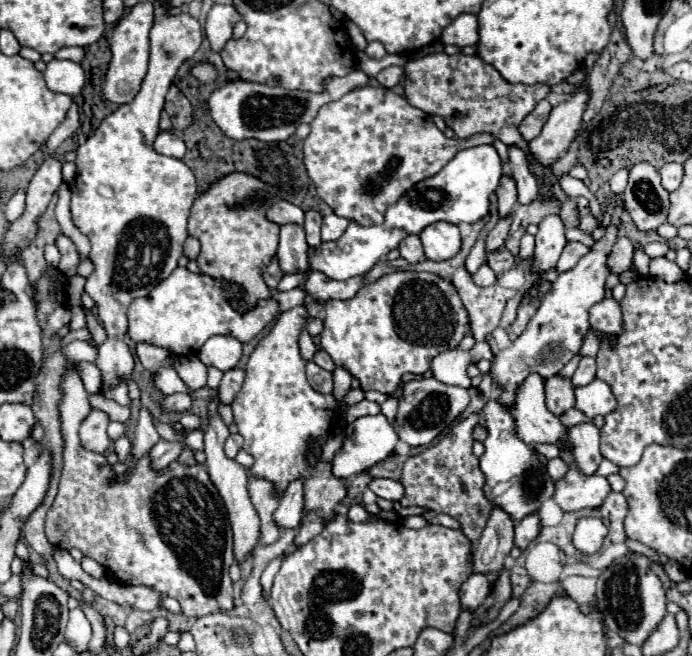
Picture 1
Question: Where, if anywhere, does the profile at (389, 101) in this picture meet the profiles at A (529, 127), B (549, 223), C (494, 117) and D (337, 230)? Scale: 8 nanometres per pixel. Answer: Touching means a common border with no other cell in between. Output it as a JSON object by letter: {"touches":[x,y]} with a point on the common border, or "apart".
{"A":"apart","B":"apart","C":{"touches":[416,107]},"D":{"touches":[340,217]}}

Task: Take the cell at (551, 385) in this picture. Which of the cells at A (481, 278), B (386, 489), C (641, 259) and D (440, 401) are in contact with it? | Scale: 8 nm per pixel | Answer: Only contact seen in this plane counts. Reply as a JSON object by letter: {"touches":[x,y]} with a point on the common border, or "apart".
{"A":"apart","B":"apart","C":"apart","D":"apart"}

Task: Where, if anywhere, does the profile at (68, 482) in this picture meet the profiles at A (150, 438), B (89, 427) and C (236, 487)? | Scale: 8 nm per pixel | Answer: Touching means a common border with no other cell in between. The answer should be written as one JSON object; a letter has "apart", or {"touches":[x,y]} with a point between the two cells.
{"A":{"touches":[138,459]},"B":{"touches":[80,441]},"C":{"touches":[225,509]}}

